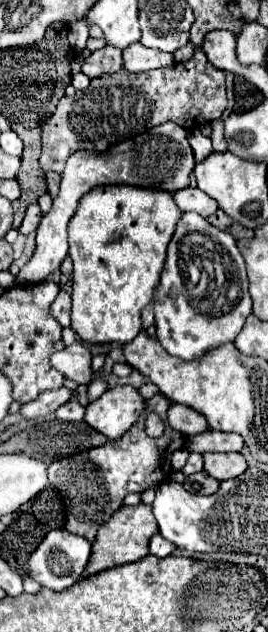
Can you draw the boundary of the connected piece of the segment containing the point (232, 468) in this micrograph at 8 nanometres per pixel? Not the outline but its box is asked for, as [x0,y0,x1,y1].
[205,453,247,481]

